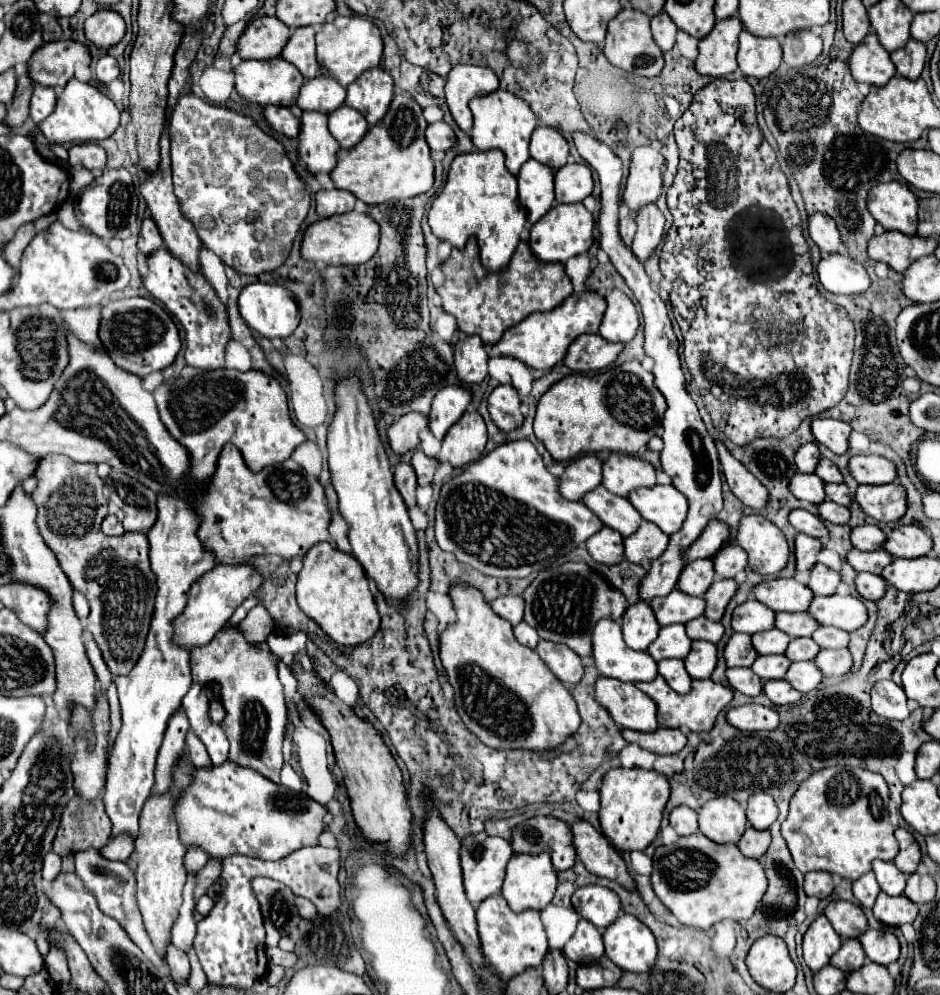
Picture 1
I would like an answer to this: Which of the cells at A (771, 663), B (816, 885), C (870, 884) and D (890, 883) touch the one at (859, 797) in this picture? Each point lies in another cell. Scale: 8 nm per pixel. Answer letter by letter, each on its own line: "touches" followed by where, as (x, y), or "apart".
A: apart
B: touches (819, 871)
C: touches (861, 875)
D: touches (880, 859)

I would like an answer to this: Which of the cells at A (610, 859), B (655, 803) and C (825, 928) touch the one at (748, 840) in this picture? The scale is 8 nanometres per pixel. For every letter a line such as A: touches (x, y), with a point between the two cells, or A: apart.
A: apart
B: apart
C: apart

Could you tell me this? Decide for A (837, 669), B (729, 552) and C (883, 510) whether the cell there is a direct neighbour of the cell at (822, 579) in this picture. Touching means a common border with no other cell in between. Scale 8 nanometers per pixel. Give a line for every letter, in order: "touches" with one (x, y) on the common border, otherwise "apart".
A: apart
B: apart
C: apart

